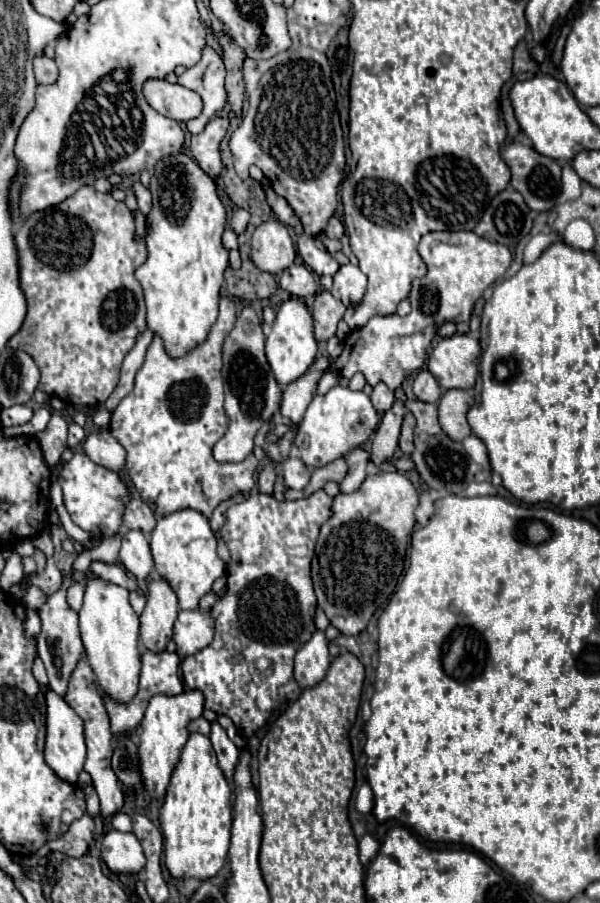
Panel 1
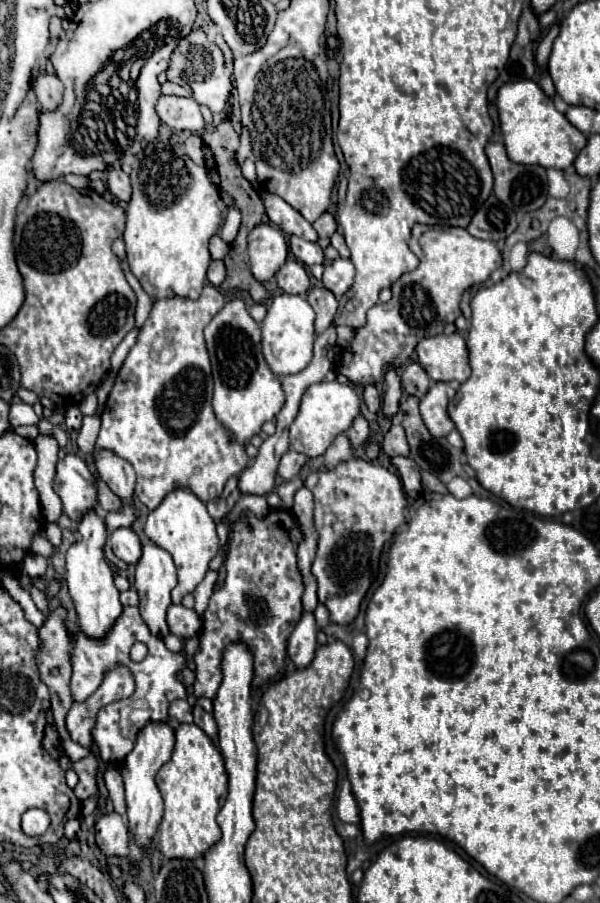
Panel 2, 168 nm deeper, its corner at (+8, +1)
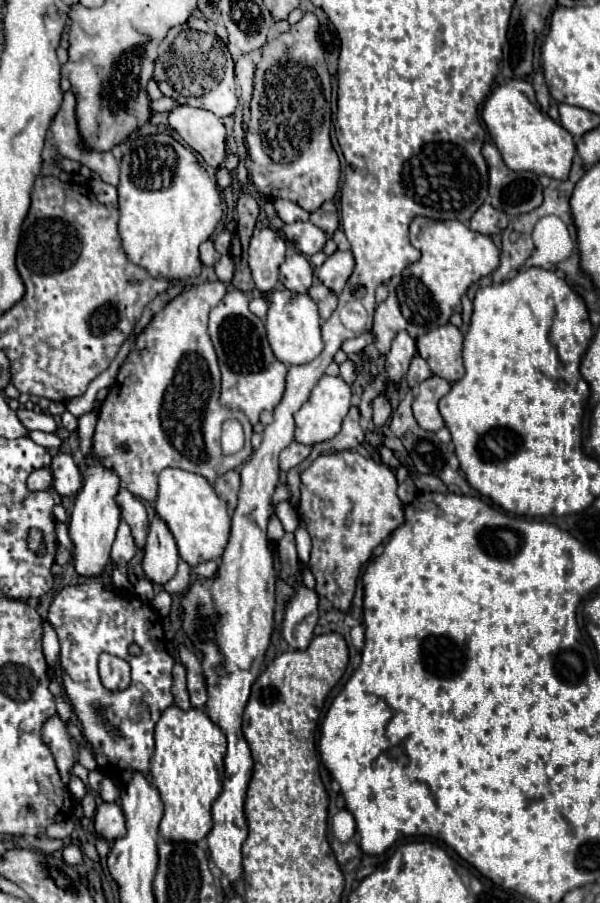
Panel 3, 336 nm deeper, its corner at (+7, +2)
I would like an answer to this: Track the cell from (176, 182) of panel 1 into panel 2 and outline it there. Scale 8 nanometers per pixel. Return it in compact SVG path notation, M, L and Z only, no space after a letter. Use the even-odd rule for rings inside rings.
M154 140L134 160L130 184L132 198L126 208L124 244L132 274L152 298L170 298L170 294L198 296L210 264L206 244L222 222L216 204L220 194L208 178L208 170L194 164L180 144Z

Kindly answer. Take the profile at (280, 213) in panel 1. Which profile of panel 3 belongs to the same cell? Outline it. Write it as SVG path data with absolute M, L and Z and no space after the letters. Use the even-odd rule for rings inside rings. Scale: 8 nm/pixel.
M275 199L273 201L275 209L277 209L277 215L283 223L295 223L295 221L309 221L309 213L303 211L297 203L291 203L287 199Z

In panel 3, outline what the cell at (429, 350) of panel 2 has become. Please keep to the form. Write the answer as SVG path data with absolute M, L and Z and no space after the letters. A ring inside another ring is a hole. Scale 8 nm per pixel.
M451 323L417 337L419 355L427 361L433 375L447 379L449 383L455 383L465 375L461 349L463 349L463 335Z

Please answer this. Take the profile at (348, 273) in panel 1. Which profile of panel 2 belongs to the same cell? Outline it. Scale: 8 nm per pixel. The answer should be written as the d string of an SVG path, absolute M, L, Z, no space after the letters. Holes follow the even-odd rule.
M336 258L326 264L324 274L322 274L322 284L334 292L336 298L340 298L350 284L354 282L354 264L346 258Z

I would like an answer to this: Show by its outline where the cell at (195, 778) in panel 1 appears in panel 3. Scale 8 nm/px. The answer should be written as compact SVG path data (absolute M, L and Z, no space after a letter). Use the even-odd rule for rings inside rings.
M171 705L155 725L155 755L151 759L151 779L159 789L165 811L161 837L171 843L199 843L211 831L211 803L223 787L223 755L227 739L221 729L201 709L181 711Z

